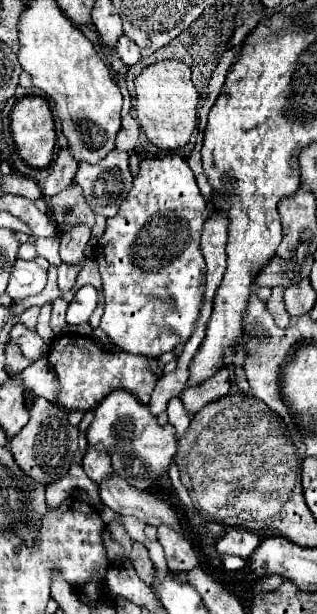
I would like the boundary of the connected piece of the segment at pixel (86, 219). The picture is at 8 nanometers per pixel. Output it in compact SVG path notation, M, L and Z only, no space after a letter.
M71 185L65 191L61 191L59 195L51 197L49 207L51 207L51 215L57 223L59 233L65 233L65 231L73 229L75 225L93 227L93 223L95 223L93 211L87 207L79 187L75 187L75 185Z

